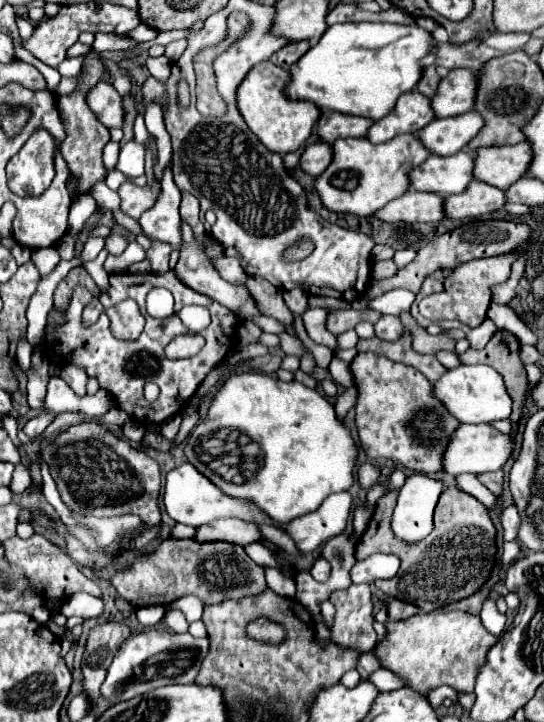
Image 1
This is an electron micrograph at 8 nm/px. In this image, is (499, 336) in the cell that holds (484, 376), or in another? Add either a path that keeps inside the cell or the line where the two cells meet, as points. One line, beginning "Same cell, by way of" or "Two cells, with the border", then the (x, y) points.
Two cells, with the border (461, 364), (489, 365), (500, 373), (503, 377), (504, 385), (507, 387), (508, 395), (512, 398), (512, 412), (508, 419)

